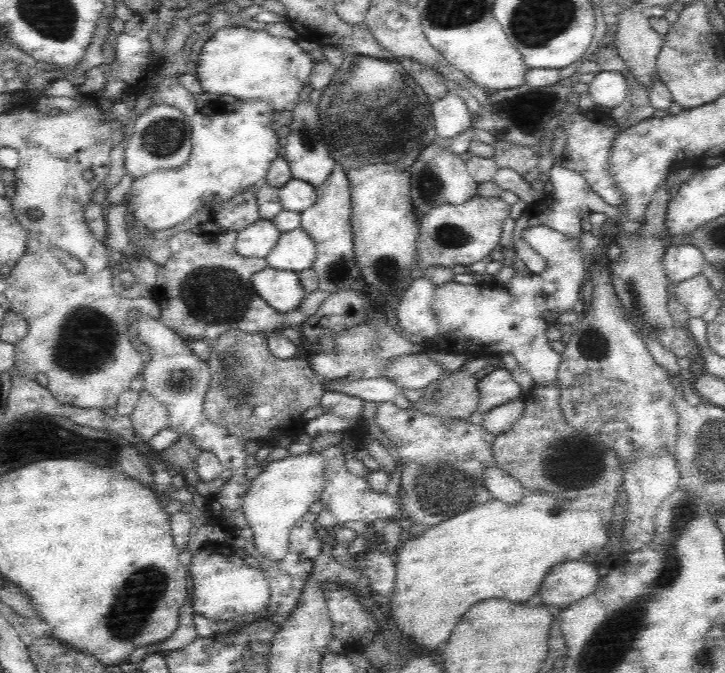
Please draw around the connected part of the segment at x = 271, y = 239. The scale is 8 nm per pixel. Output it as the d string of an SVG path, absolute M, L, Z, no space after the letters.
M258 219L237 232L234 248L246 258L266 258L278 242L280 233L272 221Z

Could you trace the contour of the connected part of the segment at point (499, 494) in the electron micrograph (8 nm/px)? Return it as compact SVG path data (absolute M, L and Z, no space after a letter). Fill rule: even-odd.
M498 467L488 469L484 473L483 481L493 500L508 502L508 504L520 502L527 492L519 480Z

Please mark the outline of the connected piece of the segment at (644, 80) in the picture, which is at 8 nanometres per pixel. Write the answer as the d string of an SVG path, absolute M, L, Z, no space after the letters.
M637 3L621 14L614 45L632 75L649 90L656 74L658 54L664 46L664 37L652 28L640 7Z

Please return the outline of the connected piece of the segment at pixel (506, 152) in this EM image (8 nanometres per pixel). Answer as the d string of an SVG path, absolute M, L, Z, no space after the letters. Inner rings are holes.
M506 141L495 142L493 157L498 168L511 168L523 177L537 166L539 158L532 149Z

